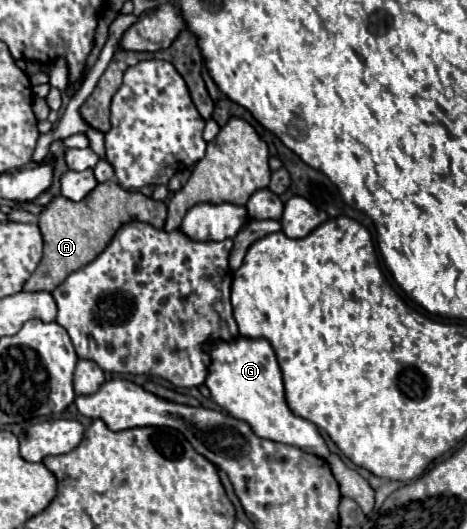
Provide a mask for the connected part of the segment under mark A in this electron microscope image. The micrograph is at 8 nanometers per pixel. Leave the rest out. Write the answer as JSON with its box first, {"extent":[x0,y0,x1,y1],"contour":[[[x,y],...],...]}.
{"extent":[24,181,166,291],"contour":[[[116,181],[98,183],[96,189],[78,203],[68,201],[62,195],[54,197],[38,215],[38,227],[44,237],[44,257],[24,283],[24,291],[54,291],[72,271],[94,261],[112,241],[116,231],[130,221],[144,221],[162,229],[166,221],[166,203],[136,191],[126,191]]]}

